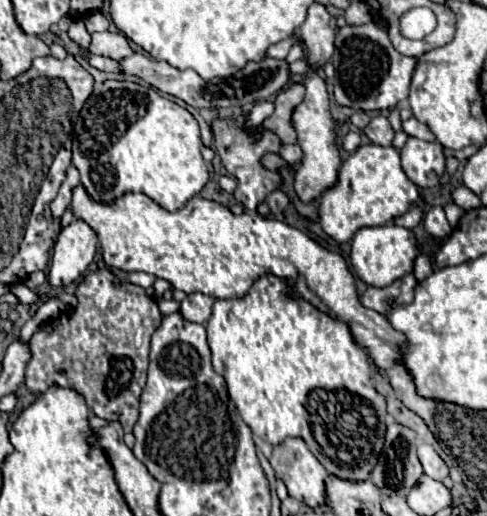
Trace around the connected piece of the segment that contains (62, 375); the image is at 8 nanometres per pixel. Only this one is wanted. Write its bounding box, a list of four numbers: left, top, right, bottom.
[25,270,161,434]

